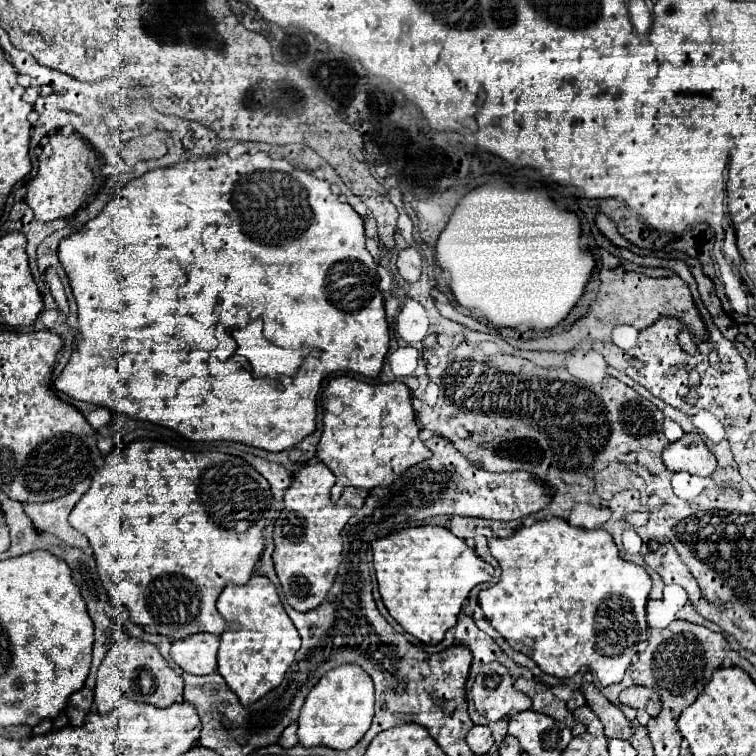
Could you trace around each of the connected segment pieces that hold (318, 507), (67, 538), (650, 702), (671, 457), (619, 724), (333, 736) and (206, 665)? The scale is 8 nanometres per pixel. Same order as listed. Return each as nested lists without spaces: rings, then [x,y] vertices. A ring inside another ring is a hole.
[[[321,462],[303,466],[285,492],[285,510],[281,510],[273,528],[275,570],[289,606],[297,612],[315,610],[325,600],[341,564],[341,532],[363,506],[363,496],[357,488],[345,488],[341,500],[331,504],[329,490],[333,484],[335,476]]]
[[[87,484],[75,488],[71,494],[53,500],[53,502],[43,502],[43,504],[23,504],[25,514],[31,518],[31,522],[35,524],[37,530],[41,532],[49,532],[53,536],[57,536],[59,540],[85,550],[89,546],[89,540],[79,534],[75,528],[69,526],[67,516],[73,510],[73,506],[81,500],[83,492],[87,490]]]
[[[629,686],[621,692],[621,704],[631,706],[635,710],[647,710],[651,716],[661,712],[661,696],[653,688],[645,686]]]
[[[697,432],[685,434],[681,440],[671,442],[663,454],[663,464],[671,472],[689,472],[695,476],[711,476],[715,472],[715,458]]]
[[[591,676],[583,678],[583,686],[581,692],[587,700],[587,706],[599,716],[599,720],[603,722],[605,728],[605,736],[607,738],[623,738],[629,740],[633,736],[633,728],[631,722],[625,718],[625,714],[619,710],[619,706],[611,704],[593,684]]]
[[[345,664],[327,672],[309,692],[299,714],[299,744],[327,746],[335,750],[349,750],[355,746],[371,726],[373,718],[373,684],[363,668]]]
[[[195,634],[173,642],[171,656],[185,672],[195,676],[207,676],[217,670],[217,648],[219,636]]]

